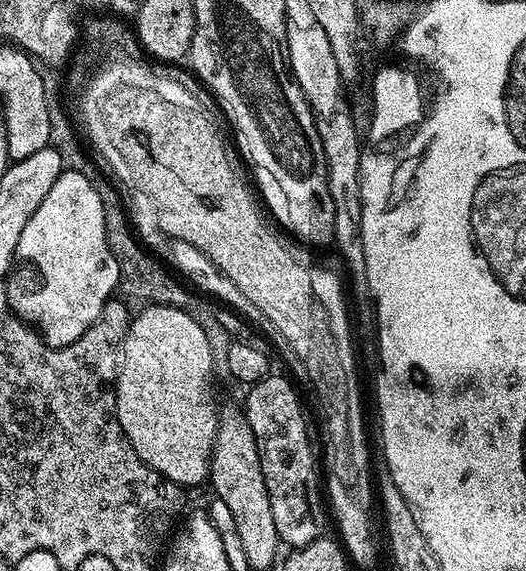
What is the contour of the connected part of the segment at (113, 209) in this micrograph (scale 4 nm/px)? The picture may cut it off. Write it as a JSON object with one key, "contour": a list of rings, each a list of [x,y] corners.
{"contour":[[[94,173],[92,175],[95,188],[99,192],[99,196],[103,200],[103,212],[105,213],[105,235],[107,236],[107,244],[111,248],[111,252],[116,256],[119,263],[119,290],[126,299],[138,298],[141,304],[152,304],[154,306],[174,306],[180,310],[184,310],[195,320],[195,324],[199,324],[199,328],[203,328],[203,332],[207,336],[207,344],[211,344],[211,356],[213,357],[213,365],[218,375],[228,375],[227,368],[227,348],[231,341],[231,335],[225,331],[223,323],[217,319],[217,314],[208,306],[208,301],[202,300],[196,293],[190,292],[168,269],[164,270],[151,255],[145,254],[143,247],[137,243],[137,238],[133,235],[133,230],[129,227],[129,218],[125,215],[125,206],[121,203],[121,198],[117,195],[118,187],[112,181],[108,182],[101,174]]]}

